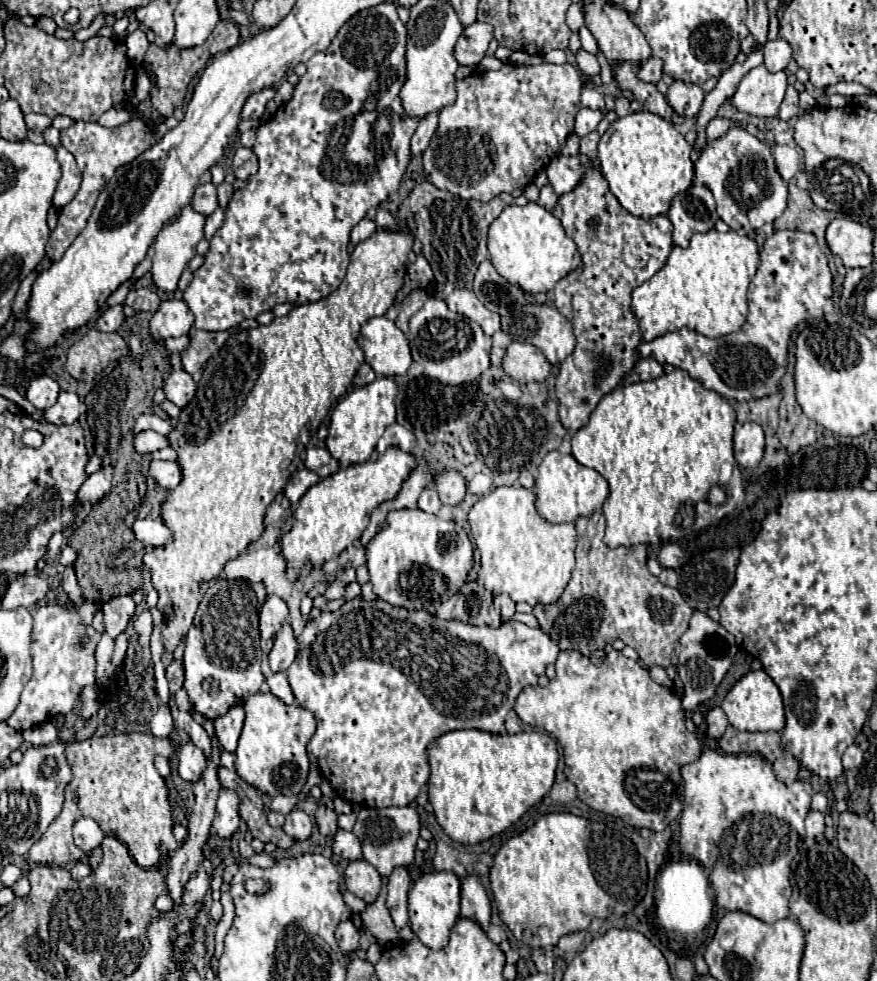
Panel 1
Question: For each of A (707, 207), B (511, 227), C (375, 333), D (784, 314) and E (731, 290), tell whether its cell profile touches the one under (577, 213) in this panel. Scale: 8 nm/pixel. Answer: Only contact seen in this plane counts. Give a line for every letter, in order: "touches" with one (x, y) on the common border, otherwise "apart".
A: touches (672, 229)
B: touches (571, 270)
C: apart
D: touches (637, 350)
E: touches (641, 284)

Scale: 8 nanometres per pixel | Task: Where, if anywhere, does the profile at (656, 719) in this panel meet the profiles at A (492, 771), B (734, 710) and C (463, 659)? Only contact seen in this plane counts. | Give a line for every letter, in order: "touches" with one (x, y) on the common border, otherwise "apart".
A: touches (555, 741)
B: apart
C: touches (520, 692)

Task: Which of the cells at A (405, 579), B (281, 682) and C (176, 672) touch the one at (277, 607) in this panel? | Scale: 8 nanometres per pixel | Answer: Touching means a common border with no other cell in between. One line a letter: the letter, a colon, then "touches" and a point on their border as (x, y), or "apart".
A: apart
B: apart
C: apart

